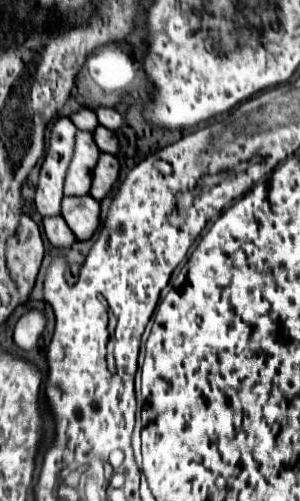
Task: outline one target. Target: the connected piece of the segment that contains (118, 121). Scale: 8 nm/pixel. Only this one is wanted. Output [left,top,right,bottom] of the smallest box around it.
[94,107,122,131]

